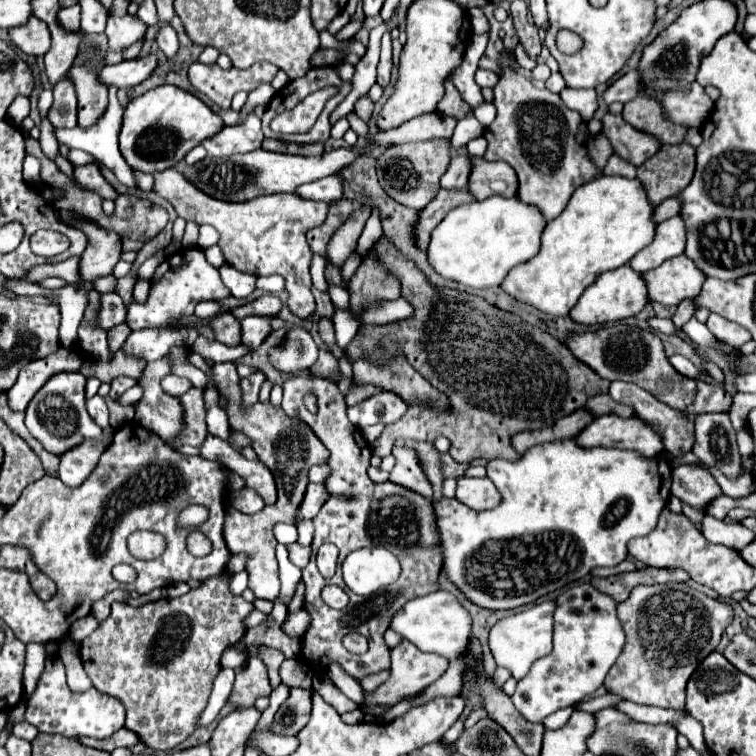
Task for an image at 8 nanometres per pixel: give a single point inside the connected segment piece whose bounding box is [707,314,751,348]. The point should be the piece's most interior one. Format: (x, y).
(729, 332)

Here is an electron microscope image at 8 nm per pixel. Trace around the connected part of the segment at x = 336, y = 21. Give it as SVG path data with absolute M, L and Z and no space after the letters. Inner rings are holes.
M344 9L343 12L340 12L329 24L328 30L332 35L335 35L340 31L346 24L350 21L350 15Z

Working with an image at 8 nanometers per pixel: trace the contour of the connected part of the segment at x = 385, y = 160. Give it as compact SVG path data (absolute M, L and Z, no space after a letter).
M437 138L437 140L425 140L425 142L405 142L387 148L379 158L377 158L377 178L381 188L395 198L397 202L411 206L415 210L423 210L437 194L439 178L449 166L449 140Z

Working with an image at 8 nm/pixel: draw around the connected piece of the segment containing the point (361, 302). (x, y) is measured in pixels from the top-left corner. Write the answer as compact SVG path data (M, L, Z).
M367 256L365 262L357 268L355 276L351 278L349 294L351 294L353 314L361 314L363 310L381 300L399 298L401 290L399 290L399 280L387 274L387 270L383 270L383 266L373 256Z

